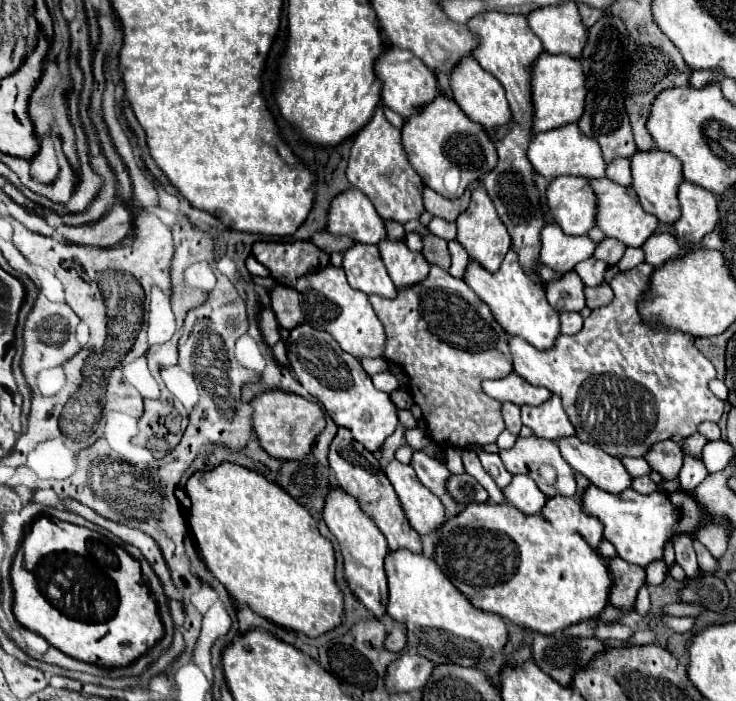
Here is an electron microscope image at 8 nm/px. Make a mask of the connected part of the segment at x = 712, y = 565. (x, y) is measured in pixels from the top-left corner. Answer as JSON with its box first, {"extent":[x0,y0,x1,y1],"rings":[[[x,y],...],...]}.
{"extent":[694,542,718,572],"rings":[[[694,542],[694,550],[698,554],[698,566],[700,566],[700,570],[704,570],[704,572],[716,572],[718,562],[712,558],[712,554],[708,552],[708,548],[704,544],[700,544],[700,542]]]}

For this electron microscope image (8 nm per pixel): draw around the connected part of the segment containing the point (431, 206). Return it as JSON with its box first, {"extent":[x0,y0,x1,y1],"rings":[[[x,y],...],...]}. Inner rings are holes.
{"extent":[424,188,470,222],"rings":[[[424,188],[424,206],[426,206],[426,210],[432,216],[442,218],[446,222],[454,222],[458,218],[458,214],[468,208],[468,204],[470,204],[470,188],[466,188],[462,198],[456,198],[456,200],[448,200],[448,198],[440,196],[438,192],[434,192],[432,188]]]}

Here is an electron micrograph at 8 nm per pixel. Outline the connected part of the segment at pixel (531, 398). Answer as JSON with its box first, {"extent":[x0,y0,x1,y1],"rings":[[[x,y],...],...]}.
{"extent":[482,372,552,406],"rings":[[[516,372],[508,374],[506,378],[500,380],[486,380],[482,384],[484,392],[500,402],[514,402],[518,406],[530,404],[530,406],[540,406],[550,398],[552,394],[542,388],[542,386],[532,386],[524,378],[520,378]]]}

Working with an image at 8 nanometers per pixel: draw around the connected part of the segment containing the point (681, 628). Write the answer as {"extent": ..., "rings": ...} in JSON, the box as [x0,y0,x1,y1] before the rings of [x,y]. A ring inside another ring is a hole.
{"extent":[662,616,694,632],"rings":[[[682,616],[682,618],[662,618],[662,622],[670,628],[674,628],[674,632],[690,632],[694,626],[694,618],[692,616]]]}

